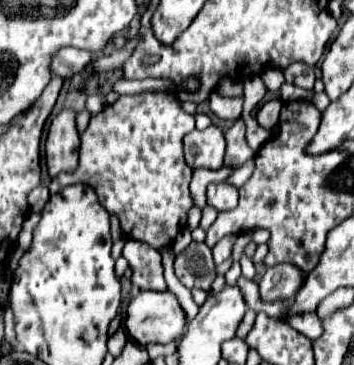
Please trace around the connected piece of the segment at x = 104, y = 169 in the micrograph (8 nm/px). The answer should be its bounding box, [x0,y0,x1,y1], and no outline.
[49,91,199,325]

